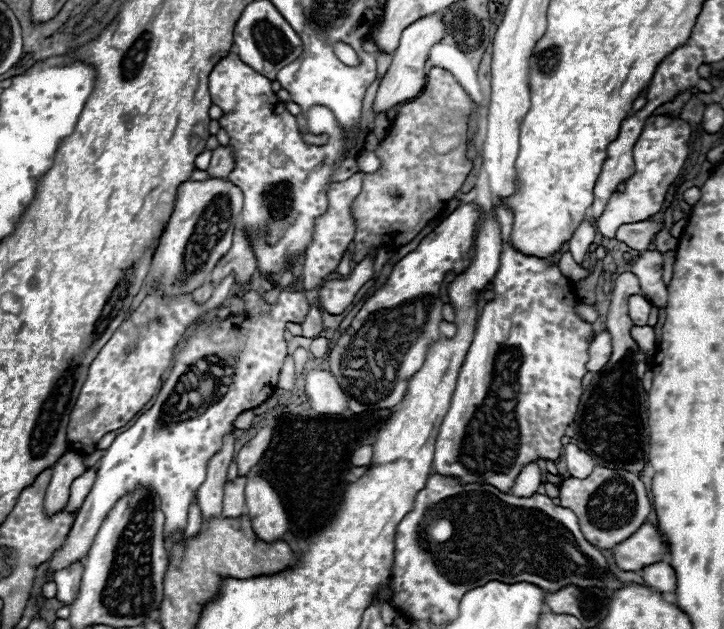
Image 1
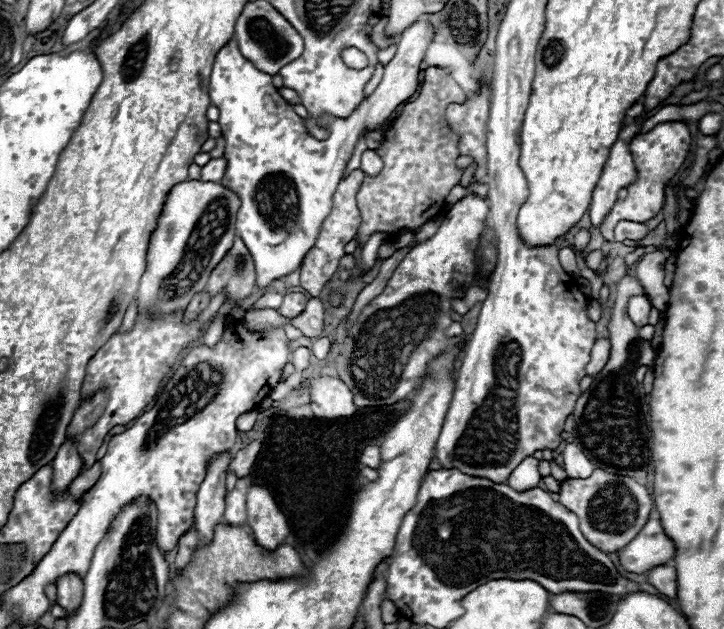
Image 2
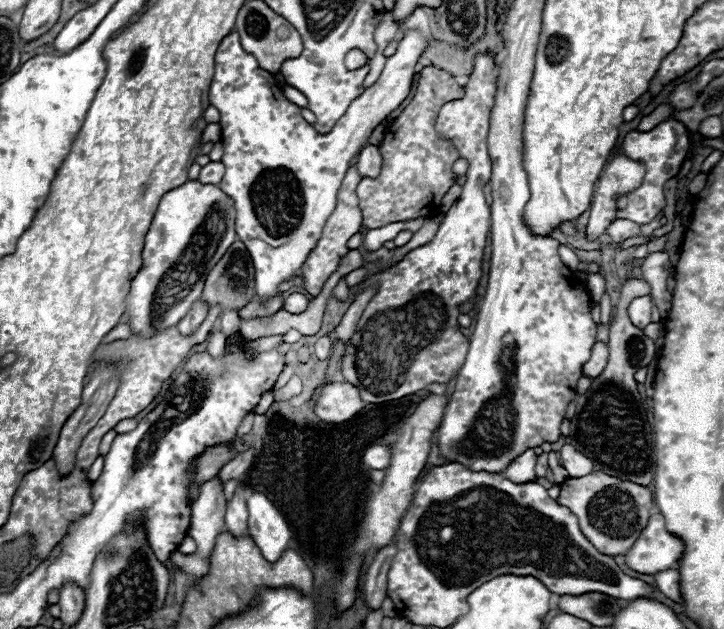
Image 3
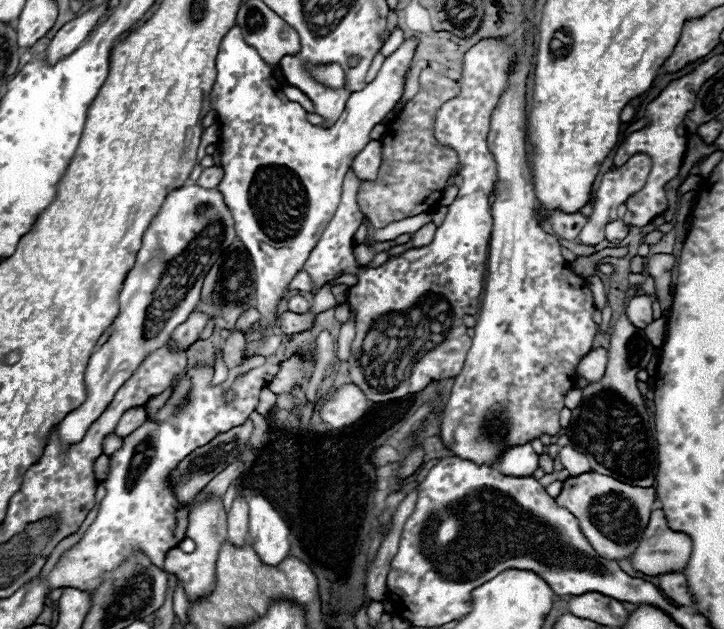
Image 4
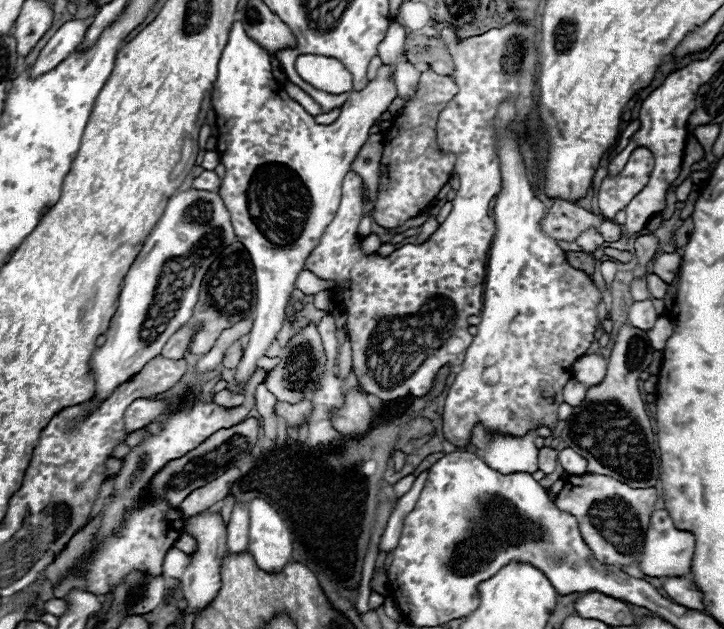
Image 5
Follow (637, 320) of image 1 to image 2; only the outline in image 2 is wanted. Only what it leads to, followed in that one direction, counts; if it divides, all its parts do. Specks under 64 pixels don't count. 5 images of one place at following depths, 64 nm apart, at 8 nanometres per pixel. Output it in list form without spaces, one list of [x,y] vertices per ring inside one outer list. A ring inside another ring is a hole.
[[[632,296],[628,300],[628,316],[630,316],[630,320],[638,328],[642,328],[644,324],[648,324],[650,308],[652,308],[652,304],[650,304],[650,300],[646,296]]]

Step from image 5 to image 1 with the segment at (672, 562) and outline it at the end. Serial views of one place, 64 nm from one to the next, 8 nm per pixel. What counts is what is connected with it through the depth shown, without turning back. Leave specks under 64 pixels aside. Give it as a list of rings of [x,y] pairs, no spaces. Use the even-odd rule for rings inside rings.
[[[642,524],[630,538],[612,548],[616,566],[626,572],[640,570],[644,564],[654,564],[656,560],[662,560],[666,552],[668,546],[658,528],[652,524]]]

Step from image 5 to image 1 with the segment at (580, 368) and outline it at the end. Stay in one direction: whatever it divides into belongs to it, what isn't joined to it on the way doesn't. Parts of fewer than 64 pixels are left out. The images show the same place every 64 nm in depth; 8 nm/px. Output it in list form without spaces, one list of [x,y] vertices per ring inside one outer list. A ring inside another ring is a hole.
[[[602,330],[590,342],[586,370],[588,372],[598,372],[600,368],[604,368],[604,364],[610,360],[610,356],[612,356],[612,338],[610,338],[608,330]]]

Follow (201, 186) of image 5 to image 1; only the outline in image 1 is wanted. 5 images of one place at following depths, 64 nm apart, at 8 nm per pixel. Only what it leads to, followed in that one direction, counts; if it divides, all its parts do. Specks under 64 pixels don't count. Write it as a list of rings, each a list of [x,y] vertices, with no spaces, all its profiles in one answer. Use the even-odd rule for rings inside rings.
[[[218,146],[212,152],[212,162],[208,166],[210,178],[216,178],[216,176],[226,178],[232,170],[234,170],[234,150],[232,150],[232,146]]]

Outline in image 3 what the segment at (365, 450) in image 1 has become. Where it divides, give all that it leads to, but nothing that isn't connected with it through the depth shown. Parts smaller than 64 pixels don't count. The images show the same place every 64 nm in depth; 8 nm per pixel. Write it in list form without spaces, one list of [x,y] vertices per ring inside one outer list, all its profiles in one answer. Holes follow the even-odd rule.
[[[370,446],[370,448],[364,452],[362,462],[364,462],[368,468],[384,470],[384,468],[388,466],[388,448],[386,448],[386,446]]]

